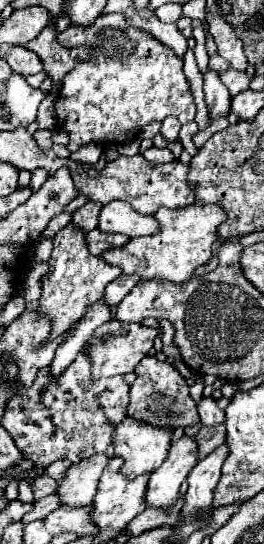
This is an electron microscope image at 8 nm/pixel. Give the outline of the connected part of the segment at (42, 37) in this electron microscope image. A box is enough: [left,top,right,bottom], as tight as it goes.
[25,21,93,83]

